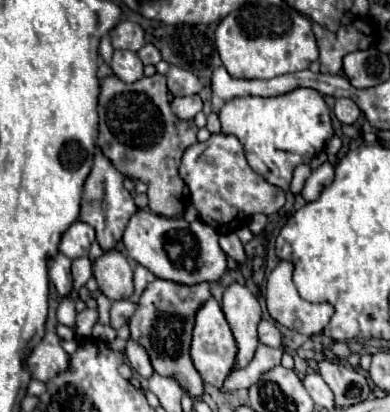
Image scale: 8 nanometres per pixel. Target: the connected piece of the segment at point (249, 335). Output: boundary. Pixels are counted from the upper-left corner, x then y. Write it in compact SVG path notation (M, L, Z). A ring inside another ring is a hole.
M232 283L224 291L222 311L226 315L226 321L232 329L232 335L236 339L236 347L238 347L232 371L244 369L244 365L248 365L252 361L254 351L258 347L256 325L262 319L260 303L252 295L250 289L246 289L240 283Z

